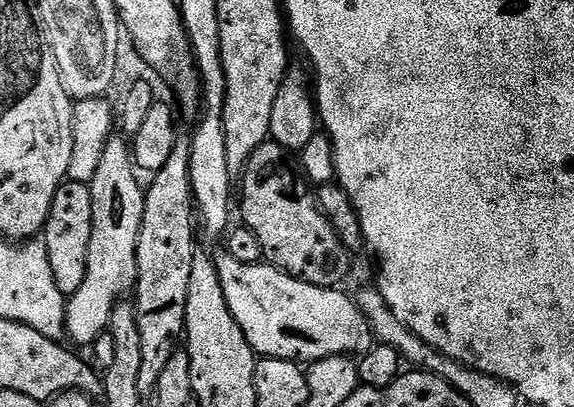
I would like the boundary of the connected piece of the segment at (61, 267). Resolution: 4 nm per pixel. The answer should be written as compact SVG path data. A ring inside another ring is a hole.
M65 181L53 197L47 224L41 232L41 242L49 253L49 265L53 268L53 281L61 289L64 297L69 297L81 289L89 265L89 241L93 237L93 197L85 183Z

